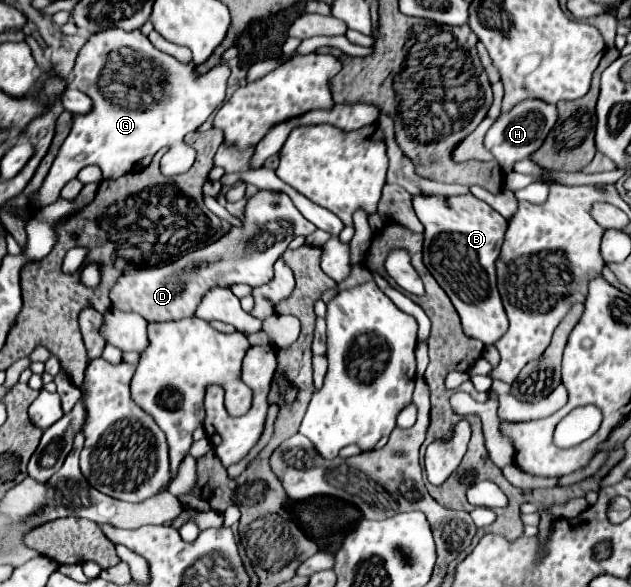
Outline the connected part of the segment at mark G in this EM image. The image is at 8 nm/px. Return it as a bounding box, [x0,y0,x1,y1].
[31,29,231,207]

